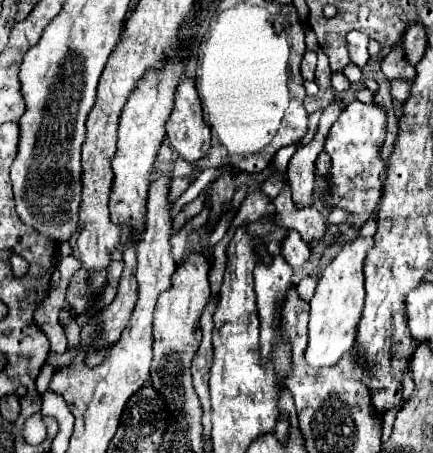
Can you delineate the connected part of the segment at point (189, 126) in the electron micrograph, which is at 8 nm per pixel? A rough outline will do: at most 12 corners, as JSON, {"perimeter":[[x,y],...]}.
{"perimeter":[[184,76],[166,124],[170,146],[188,162],[210,148],[194,78]]}

